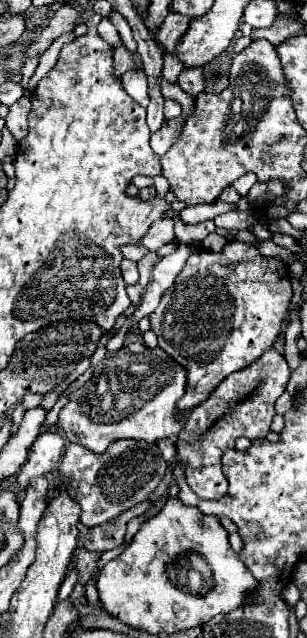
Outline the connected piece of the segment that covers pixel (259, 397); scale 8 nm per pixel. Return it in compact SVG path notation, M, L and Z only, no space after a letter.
M269 349L243 371L231 373L211 393L211 397L195 407L185 419L177 441L177 461L187 463L187 483L201 499L221 499L227 491L227 481L221 471L221 455L235 445L237 437L259 439L269 433L275 415L275 401L285 391L289 381L289 365L277 349Z

